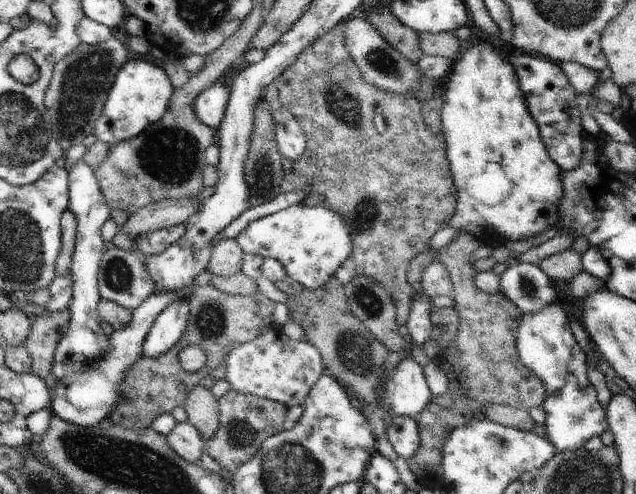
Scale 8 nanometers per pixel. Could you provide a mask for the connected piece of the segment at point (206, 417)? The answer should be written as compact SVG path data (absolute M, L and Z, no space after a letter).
M197 385L184 402L188 422L193 425L205 441L209 441L219 429L218 399L211 390Z

